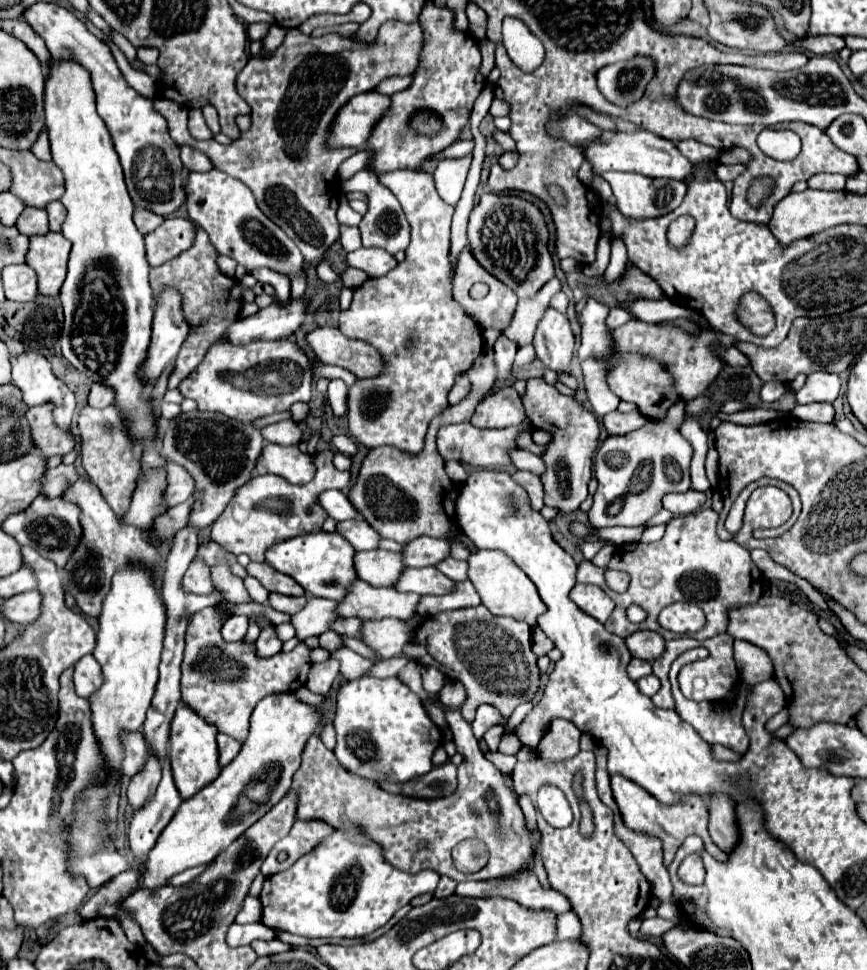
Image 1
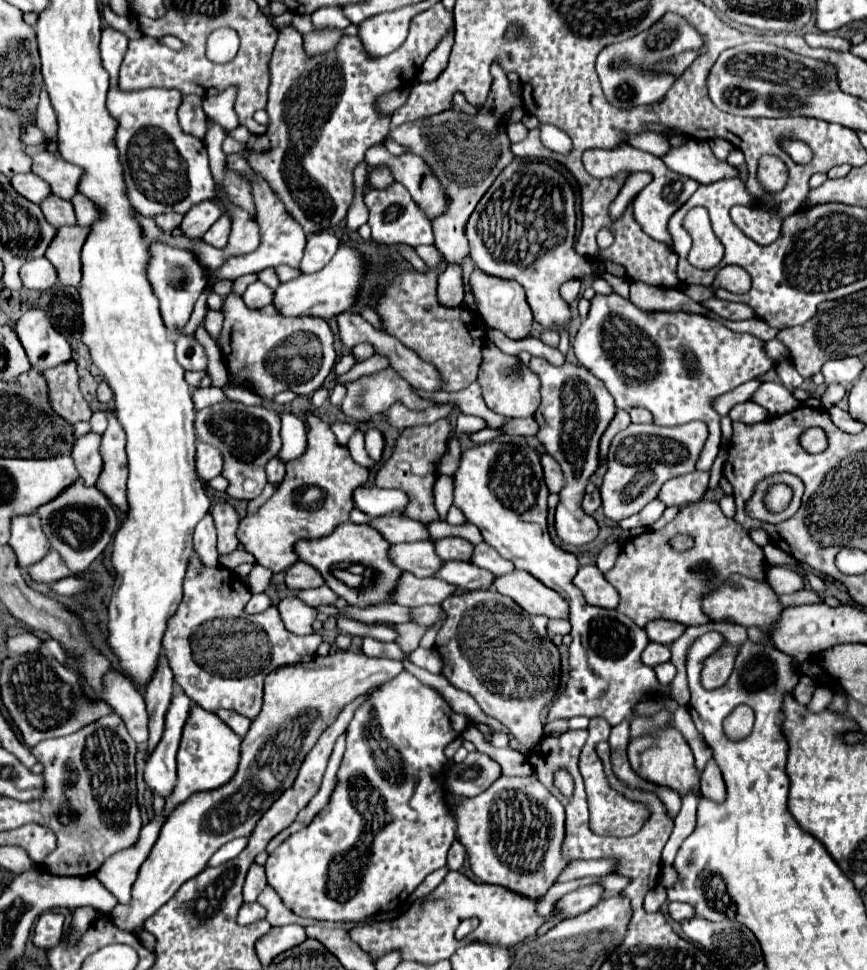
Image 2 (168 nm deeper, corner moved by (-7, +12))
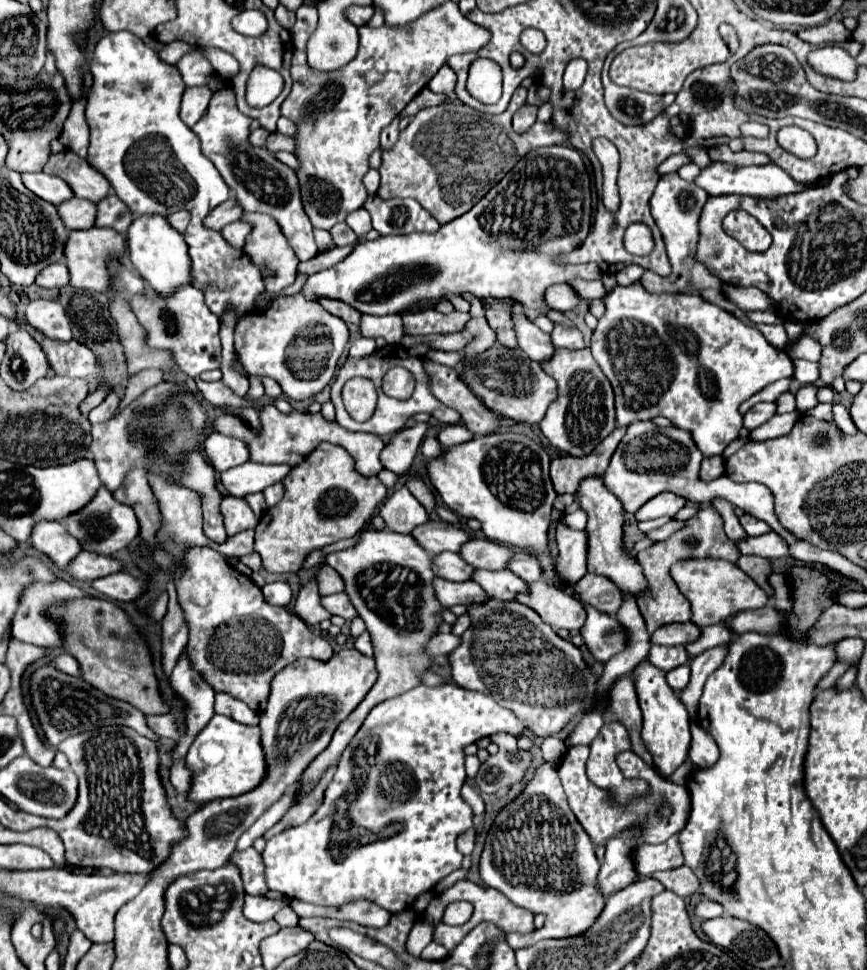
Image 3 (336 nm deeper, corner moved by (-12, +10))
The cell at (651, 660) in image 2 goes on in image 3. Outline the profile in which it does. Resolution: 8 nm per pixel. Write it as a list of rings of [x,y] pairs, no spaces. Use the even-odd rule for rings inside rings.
[[[652,645],[648,653],[648,661],[656,665],[662,671],[670,671],[674,667],[686,665],[688,657],[684,647],[662,647],[662,645]]]

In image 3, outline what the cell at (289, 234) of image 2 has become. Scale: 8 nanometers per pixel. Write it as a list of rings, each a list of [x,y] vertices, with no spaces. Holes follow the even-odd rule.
[[[224,85],[212,95],[210,107],[204,113],[204,117],[196,123],[194,133],[202,143],[204,155],[216,165],[228,187],[234,189],[240,207],[244,211],[272,215],[276,223],[280,223],[280,229],[284,231],[284,237],[288,239],[296,257],[300,261],[308,261],[318,255],[318,249],[314,243],[312,225],[302,209],[296,173],[278,159],[274,159],[274,155],[266,147],[252,147],[248,143],[250,123],[252,119],[238,111],[234,91],[228,85]]]

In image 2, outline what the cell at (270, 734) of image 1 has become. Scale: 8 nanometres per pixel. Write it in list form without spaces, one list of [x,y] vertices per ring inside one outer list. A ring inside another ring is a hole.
[[[335,651],[325,657],[317,655],[309,663],[271,671],[265,677],[265,701],[261,713],[253,719],[251,729],[241,743],[237,775],[215,791],[193,793],[167,817],[157,843],[139,869],[131,901],[127,905],[117,903],[109,913],[115,927],[139,937],[147,917],[165,905],[187,879],[199,875],[219,847],[235,837],[249,835],[255,829],[263,813],[293,785],[305,755],[313,749],[321,733],[337,719],[341,709],[367,689],[391,681],[401,671],[405,671],[401,661],[373,659],[355,651]]]

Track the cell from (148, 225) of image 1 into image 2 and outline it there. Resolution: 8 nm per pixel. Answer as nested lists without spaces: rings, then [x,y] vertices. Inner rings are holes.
[[[165,213],[165,215],[157,215],[155,217],[155,223],[159,225],[159,229],[165,235],[169,235],[175,227],[179,227],[181,221],[183,221],[183,215],[179,215],[179,213]]]

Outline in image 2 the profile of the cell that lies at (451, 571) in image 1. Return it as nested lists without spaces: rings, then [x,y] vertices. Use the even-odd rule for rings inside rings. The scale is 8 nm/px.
[[[479,543],[475,547],[475,561],[471,561],[475,565],[481,565],[483,569],[495,573],[495,575],[507,575],[511,571],[515,571],[515,565],[509,559],[503,559],[493,547],[489,547],[487,543]]]

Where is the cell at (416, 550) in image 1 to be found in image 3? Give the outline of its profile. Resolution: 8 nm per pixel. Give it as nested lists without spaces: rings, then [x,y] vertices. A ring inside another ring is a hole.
[[[470,539],[460,553],[458,553],[468,565],[476,569],[504,569],[506,563],[512,557],[512,549],[500,543],[494,543],[490,539]]]

